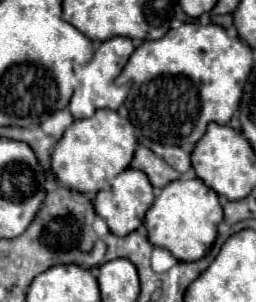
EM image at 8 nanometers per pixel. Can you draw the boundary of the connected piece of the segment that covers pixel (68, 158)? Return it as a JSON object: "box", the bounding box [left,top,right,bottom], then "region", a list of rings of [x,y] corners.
{"box":[51,109,137,193],"region":[[[99,109],[91,119],[79,119],[65,131],[53,149],[51,167],[65,187],[79,193],[97,193],[101,189],[107,189],[111,185],[111,179],[129,167],[135,147],[137,139],[131,121],[119,117],[117,111]]]}

